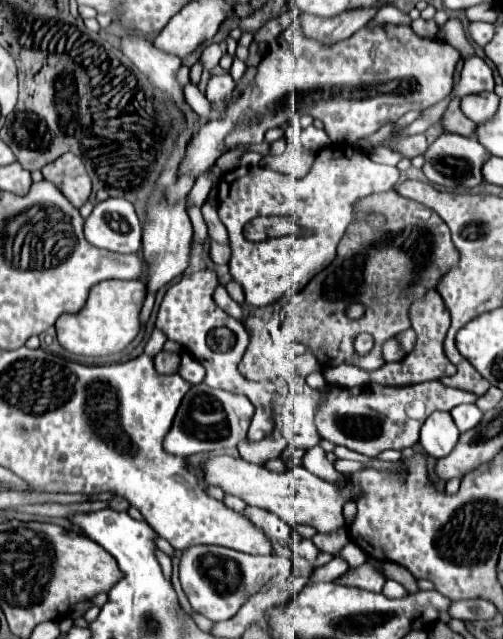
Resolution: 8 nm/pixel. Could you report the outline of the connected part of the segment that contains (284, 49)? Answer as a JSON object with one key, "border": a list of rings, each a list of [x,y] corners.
{"border":[[[293,24],[291,44],[285,42],[283,36],[275,42],[271,54],[265,60],[261,60],[255,82],[237,100],[231,102],[231,106],[225,112],[225,118],[207,122],[201,126],[201,130],[197,130],[197,138],[193,138],[193,142],[189,142],[189,148],[185,148],[185,158],[181,160],[179,174],[199,176],[207,168],[211,168],[223,152],[231,150],[233,146],[261,144],[265,132],[269,128],[281,126],[281,120],[287,118],[287,102],[299,112],[319,118],[333,142],[353,144],[377,132],[383,124],[399,120],[409,110],[427,110],[437,102],[449,98],[453,92],[453,70],[459,56],[459,50],[455,50],[451,44],[435,38],[419,38],[409,26],[385,24],[377,30],[363,28],[357,34],[353,34],[353,38],[337,42],[337,46],[323,48],[317,46],[317,42],[309,42],[309,38],[301,38],[301,30],[297,30],[297,24]]]}

